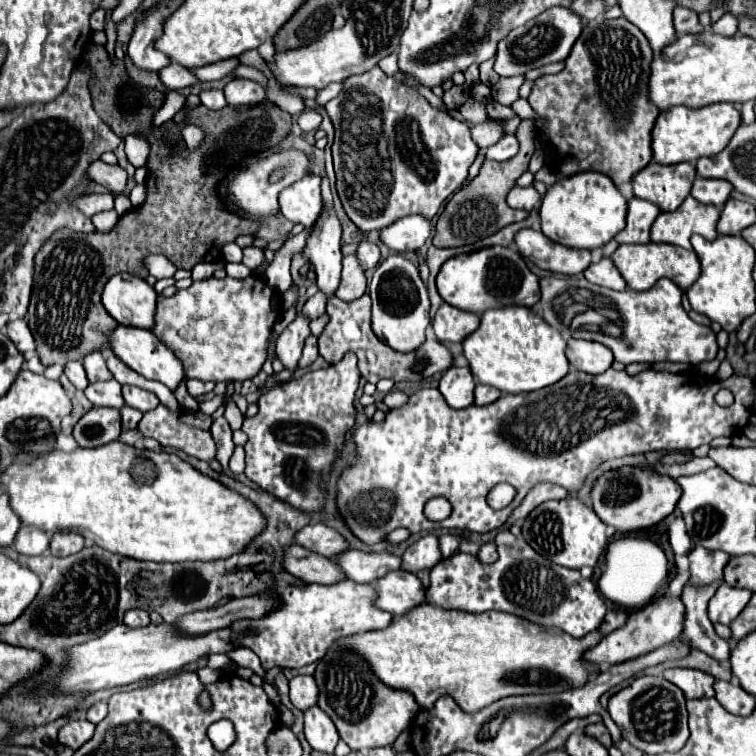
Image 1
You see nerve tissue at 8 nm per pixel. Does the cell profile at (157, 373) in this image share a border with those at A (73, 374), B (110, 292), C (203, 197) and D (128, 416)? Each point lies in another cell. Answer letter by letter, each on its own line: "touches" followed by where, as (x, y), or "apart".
A: apart
B: touches (134, 327)
C: touches (109, 336)
D: apart

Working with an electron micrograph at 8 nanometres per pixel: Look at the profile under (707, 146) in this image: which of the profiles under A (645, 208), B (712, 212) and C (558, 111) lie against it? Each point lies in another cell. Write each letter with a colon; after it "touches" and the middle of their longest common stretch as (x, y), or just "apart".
A: apart
B: apart
C: touches (651, 137)

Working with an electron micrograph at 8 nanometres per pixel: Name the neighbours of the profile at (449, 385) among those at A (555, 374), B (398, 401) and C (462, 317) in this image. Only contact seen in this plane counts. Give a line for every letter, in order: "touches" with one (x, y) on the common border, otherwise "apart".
A: touches (472, 374)
B: apart
C: apart

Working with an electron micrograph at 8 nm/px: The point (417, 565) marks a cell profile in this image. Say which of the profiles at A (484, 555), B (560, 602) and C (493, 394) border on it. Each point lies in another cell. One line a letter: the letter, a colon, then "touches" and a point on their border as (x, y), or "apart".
A: apart
B: touches (436, 563)
C: apart

